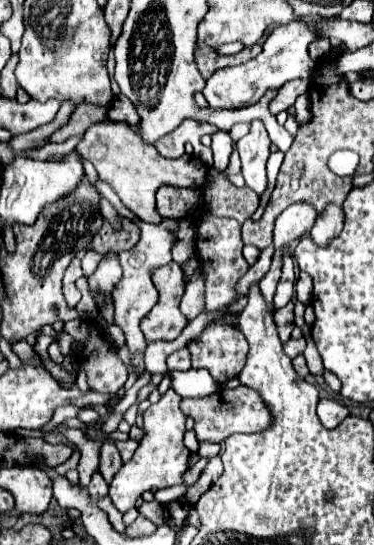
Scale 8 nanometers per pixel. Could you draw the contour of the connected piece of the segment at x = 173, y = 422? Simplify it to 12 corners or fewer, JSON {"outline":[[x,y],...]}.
{"outline":[[169,389],[143,413],[143,439],[119,469],[109,497],[119,513],[139,493],[179,485],[181,395]]}

